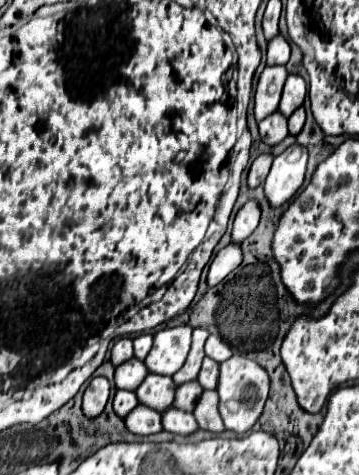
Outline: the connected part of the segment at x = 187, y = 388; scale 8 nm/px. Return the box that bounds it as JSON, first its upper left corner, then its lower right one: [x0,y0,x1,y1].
[173,380,203,412]

